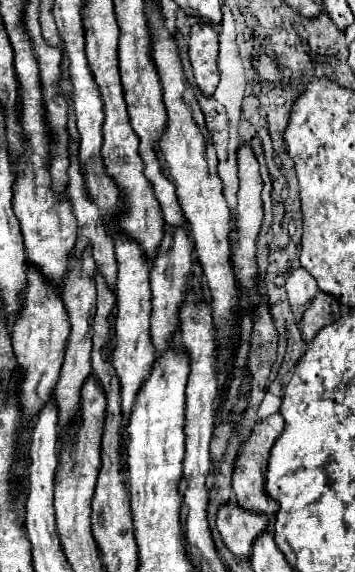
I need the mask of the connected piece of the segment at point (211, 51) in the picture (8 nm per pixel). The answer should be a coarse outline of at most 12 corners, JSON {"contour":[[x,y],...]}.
{"contour":[[199,22],[191,28],[189,58],[205,96],[219,84],[217,32]]}

